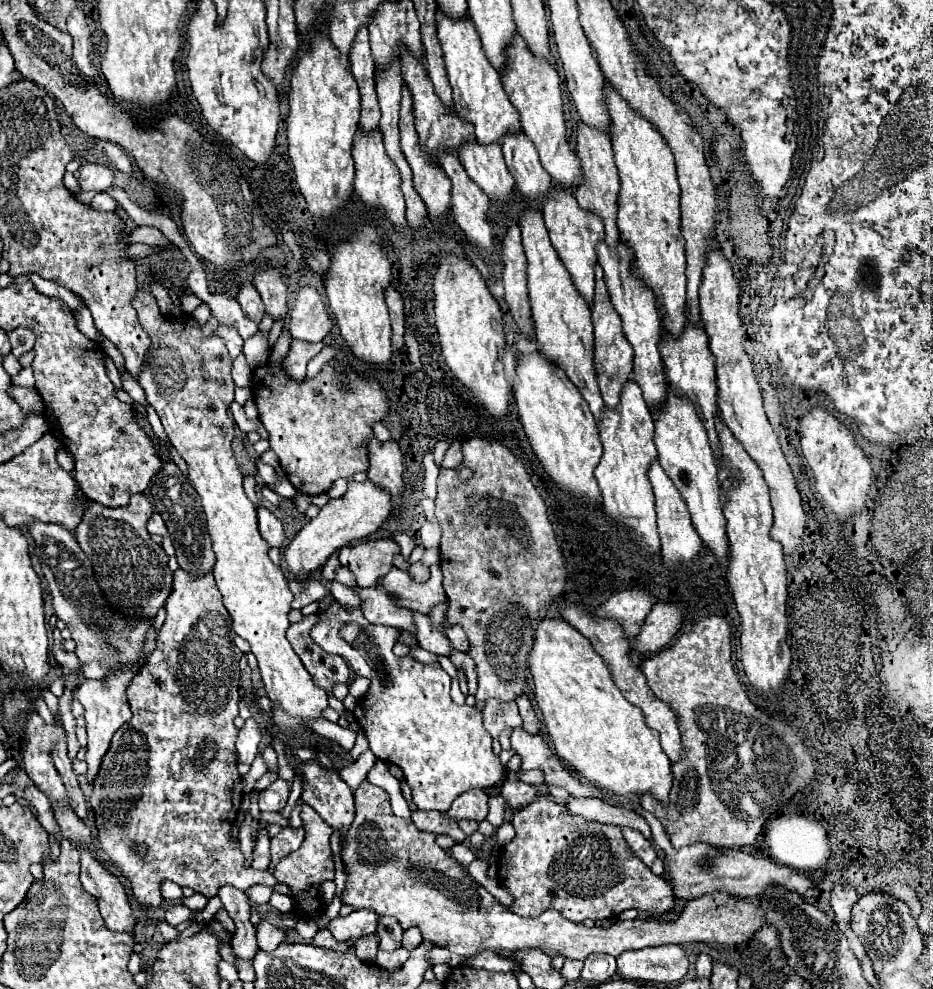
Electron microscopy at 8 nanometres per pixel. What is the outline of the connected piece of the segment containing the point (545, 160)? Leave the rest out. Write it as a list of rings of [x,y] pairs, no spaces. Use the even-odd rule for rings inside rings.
[[[516,34],[512,46],[508,48],[508,66],[500,72],[500,80],[504,92],[508,94],[510,102],[520,114],[522,132],[534,142],[542,168],[564,188],[572,190],[582,184],[582,170],[580,158],[570,148],[566,140],[566,124],[564,124],[564,110],[562,110],[562,90],[560,90],[560,76],[552,66],[544,60],[530,54],[526,42]]]

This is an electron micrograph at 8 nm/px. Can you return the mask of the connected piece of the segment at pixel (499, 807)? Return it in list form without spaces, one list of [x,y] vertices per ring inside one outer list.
[[[492,796],[490,800],[492,800],[492,808],[488,810],[486,820],[488,820],[494,828],[498,828],[498,826],[504,822],[504,798],[502,798],[502,796]]]

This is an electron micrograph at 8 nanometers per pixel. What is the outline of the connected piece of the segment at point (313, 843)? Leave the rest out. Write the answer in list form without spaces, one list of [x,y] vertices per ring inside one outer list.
[[[300,802],[300,816],[302,816],[306,838],[296,852],[288,854],[286,858],[282,858],[278,862],[278,866],[274,870],[274,876],[276,876],[278,882],[292,888],[292,896],[296,900],[296,914],[300,914],[302,918],[312,918],[312,916],[318,916],[318,914],[324,912],[324,902],[318,894],[320,882],[324,882],[328,878],[330,880],[334,878],[334,862],[332,862],[330,847],[332,828],[328,828],[328,824],[324,824],[324,820],[320,820],[320,814],[304,802]]]

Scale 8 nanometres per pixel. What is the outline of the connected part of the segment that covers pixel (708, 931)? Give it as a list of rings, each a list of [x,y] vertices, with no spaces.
[[[364,780],[354,790],[356,818],[342,838],[342,860],[346,870],[346,888],[342,902],[354,910],[372,908],[378,916],[392,916],[402,928],[418,926],[426,940],[452,948],[452,952],[470,956],[480,950],[520,950],[540,948],[546,954],[562,954],[564,958],[586,960],[588,954],[604,952],[620,956],[626,950],[666,944],[740,944],[748,942],[764,924],[762,908],[756,898],[732,898],[728,894],[700,896],[690,900],[684,910],[668,920],[664,916],[648,916],[636,920],[614,922],[610,928],[586,928],[574,924],[554,912],[544,910],[536,918],[524,918],[506,910],[496,898],[454,862],[446,850],[434,842],[434,834],[422,832],[412,820],[394,816],[388,794]]]

